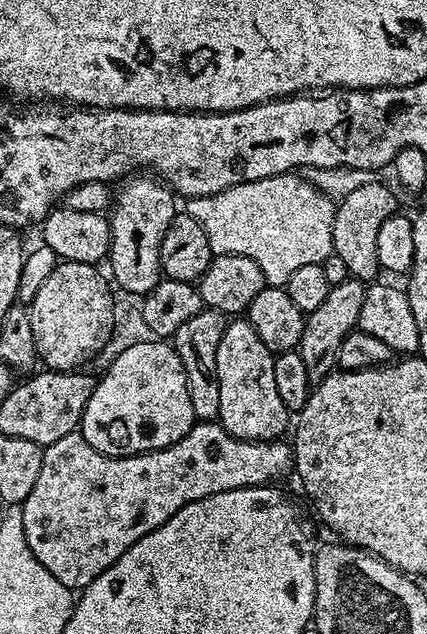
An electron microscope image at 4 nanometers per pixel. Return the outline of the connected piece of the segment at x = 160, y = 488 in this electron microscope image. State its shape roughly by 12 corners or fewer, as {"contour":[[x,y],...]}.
{"contour":[[197,422],[104,456],[43,449],[34,558],[82,590],[182,506],[271,485],[291,443]]}

